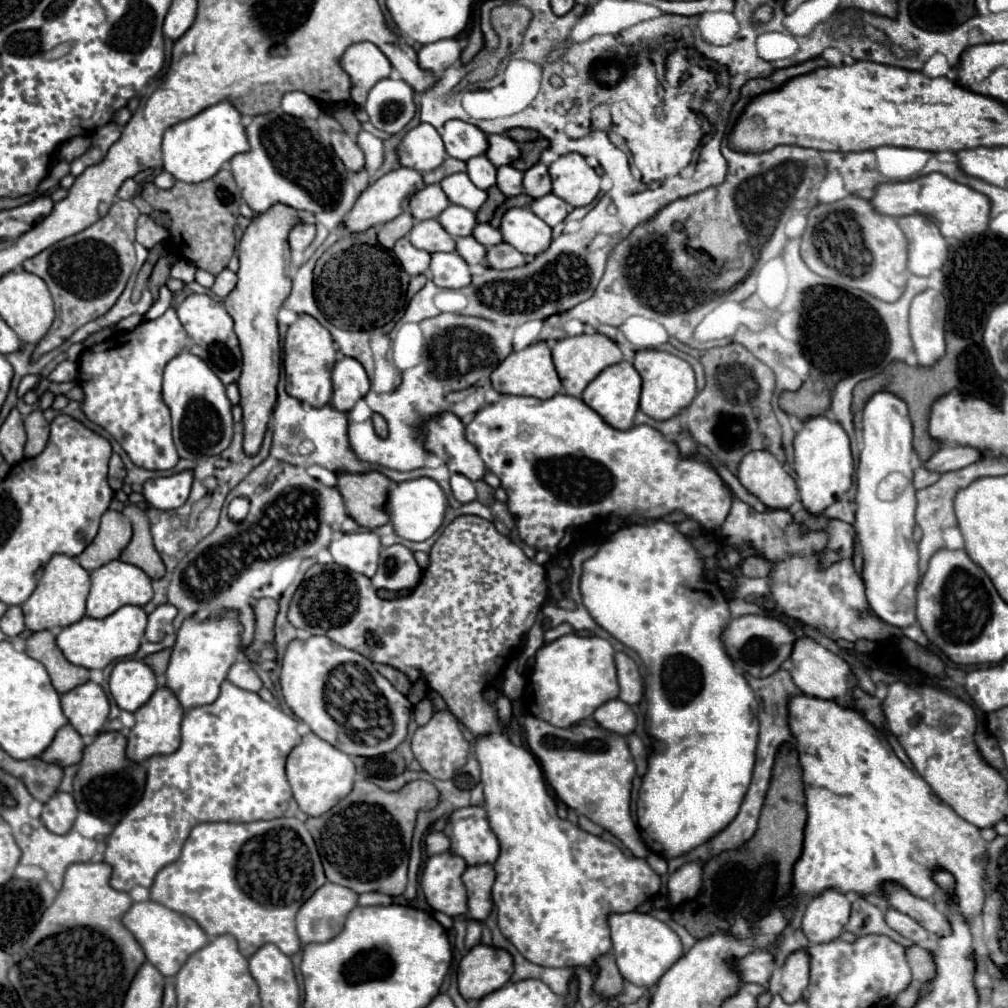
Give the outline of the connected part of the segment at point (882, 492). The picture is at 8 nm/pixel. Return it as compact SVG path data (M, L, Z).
M879 391L863 407L863 449L857 465L857 493L855 493L855 531L863 549L863 581L867 591L867 601L871 609L889 625L907 627L915 621L915 587L919 581L917 569L917 545L913 541L915 527L915 489L911 485L911 449L913 449L913 431L907 405L895 393Z

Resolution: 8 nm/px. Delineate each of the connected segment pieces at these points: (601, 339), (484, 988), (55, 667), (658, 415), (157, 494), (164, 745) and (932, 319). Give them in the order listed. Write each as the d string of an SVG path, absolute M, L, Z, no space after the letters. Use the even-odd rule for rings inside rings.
M601 333L565 337L565 339L559 339L553 347L555 369L561 377L561 383L567 391L567 395L573 395L573 397L581 397L581 393L585 391L589 381L593 381L605 367L615 365L619 361L623 361L621 349L617 347L617 343L613 339L609 339L607 335L601 335Z
M475 945L459 963L457 985L465 1001L483 999L485 995L507 985L513 975L513 959L507 951Z
M37 631L27 639L25 645L25 653L33 659L37 659L39 663L45 665L51 683L55 687L55 691L67 693L77 685L83 685L89 681L89 669L85 667L77 667L71 665L63 653L57 649L55 645L55 635L51 631Z
M647 349L647 351L637 351L633 365L643 379L639 409L645 415L649 415L657 421L665 421L665 419L671 419L671 417L679 415L679 411L689 407L691 401L695 399L695 395L697 395L695 373L693 373L693 369L687 361L683 361L683 359L679 359L671 353L665 353L665 351Z
M185 469L169 477L149 479L143 485L143 495L145 495L145 501L155 509L169 511L169 509L177 509L187 501L191 485L193 485L193 471Z
M159 687L153 697L139 707L135 715L135 727L127 735L127 759L133 763L141 763L147 757L153 755L169 755L179 747L179 725L183 719L183 709L179 701L175 701L175 695L167 687Z
M927 289L911 301L909 327L919 365L933 365L945 353L943 323L947 303L935 289Z

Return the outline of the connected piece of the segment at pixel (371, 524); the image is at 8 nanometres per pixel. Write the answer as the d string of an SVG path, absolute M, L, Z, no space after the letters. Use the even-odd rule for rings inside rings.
M379 471L369 473L337 473L337 489L343 495L345 509L361 527L375 529L387 523L385 501L389 479Z

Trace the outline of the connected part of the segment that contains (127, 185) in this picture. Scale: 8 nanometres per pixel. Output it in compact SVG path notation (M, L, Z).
M127 179L123 185L121 185L121 189L117 191L117 197L119 199L133 199L137 195L137 183L133 181L133 179Z

